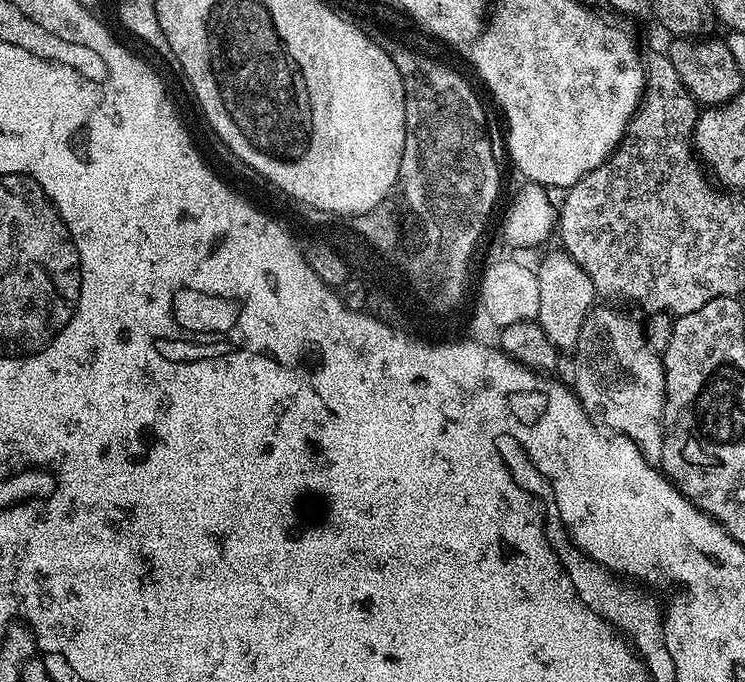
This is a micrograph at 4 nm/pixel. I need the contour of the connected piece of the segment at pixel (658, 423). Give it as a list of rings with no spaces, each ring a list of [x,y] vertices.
[[[593,307],[578,334],[574,391],[585,409],[604,419],[605,429],[630,438],[649,464],[659,465],[664,441],[664,361],[648,344],[641,321],[619,312],[619,307],[600,307]]]

